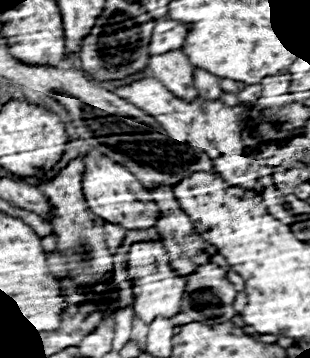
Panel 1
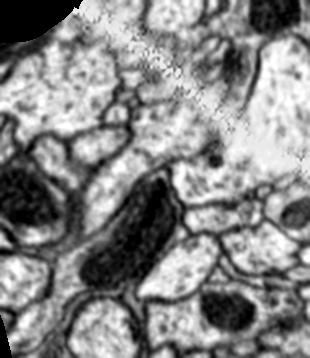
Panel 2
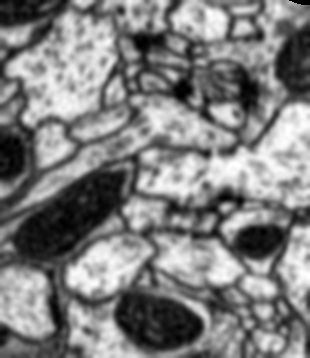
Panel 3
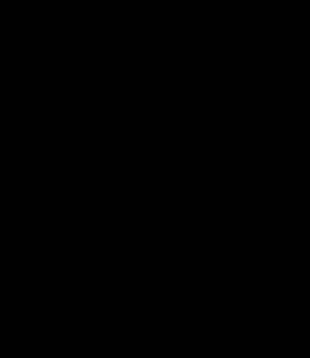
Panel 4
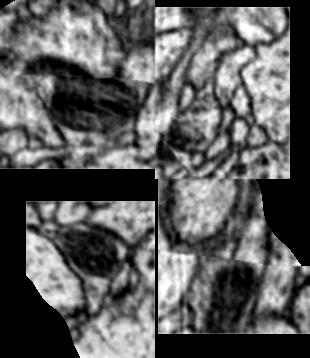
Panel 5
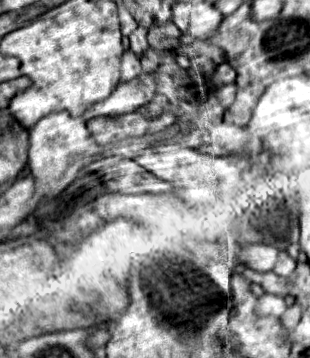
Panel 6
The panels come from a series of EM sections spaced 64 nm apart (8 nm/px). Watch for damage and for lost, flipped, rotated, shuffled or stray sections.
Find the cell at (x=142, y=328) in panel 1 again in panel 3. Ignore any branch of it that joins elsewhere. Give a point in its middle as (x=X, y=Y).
(x=234, y=295)

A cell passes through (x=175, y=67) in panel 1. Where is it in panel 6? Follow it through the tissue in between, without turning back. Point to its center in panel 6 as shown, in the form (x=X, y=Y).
(x=128, y=98)

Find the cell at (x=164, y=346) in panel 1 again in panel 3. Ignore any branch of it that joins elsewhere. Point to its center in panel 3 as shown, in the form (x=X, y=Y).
(x=259, y=289)

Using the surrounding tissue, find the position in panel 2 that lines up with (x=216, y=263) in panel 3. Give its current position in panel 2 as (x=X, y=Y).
(x=267, y=246)

